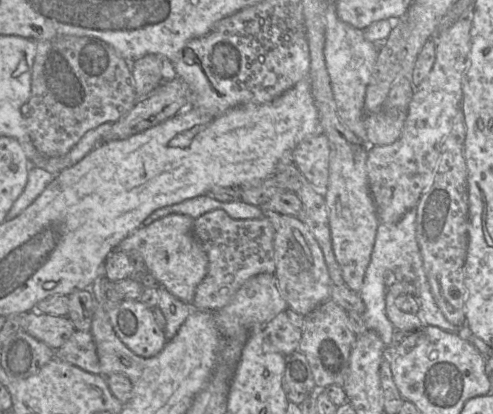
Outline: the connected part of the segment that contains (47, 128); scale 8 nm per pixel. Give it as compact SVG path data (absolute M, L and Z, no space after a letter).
M60 36L36 42L30 98L22 108L36 149L49 157L66 155L89 130L105 122L115 123L137 103L130 62L109 44L93 37Z

